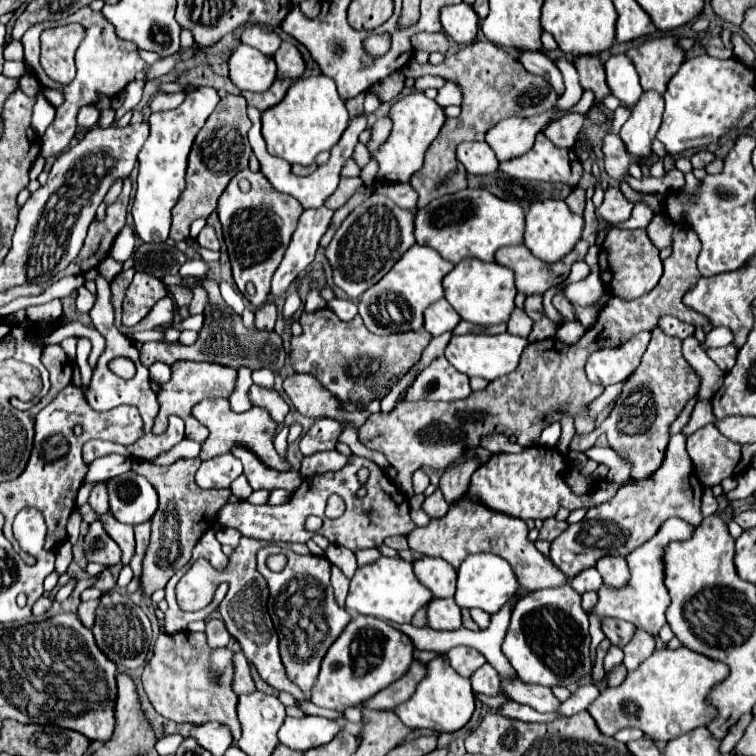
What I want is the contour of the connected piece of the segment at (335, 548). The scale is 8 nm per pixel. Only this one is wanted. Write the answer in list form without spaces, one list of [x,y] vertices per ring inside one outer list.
[[[331,545],[327,551],[325,551],[325,557],[337,565],[345,575],[347,579],[351,575],[355,575],[355,569],[357,569],[357,561],[355,561],[355,555],[351,551],[347,551],[345,547],[339,547],[339,545]]]

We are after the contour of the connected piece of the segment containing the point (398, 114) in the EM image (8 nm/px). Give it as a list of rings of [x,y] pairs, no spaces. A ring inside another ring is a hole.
[[[413,91],[403,99],[395,101],[395,105],[389,111],[389,117],[393,119],[393,131],[389,139],[381,145],[381,149],[371,155],[379,161],[377,179],[405,183],[415,171],[421,169],[423,155],[427,147],[433,143],[433,139],[439,135],[447,117],[445,117],[445,109],[439,103],[429,103],[429,99],[421,91]]]

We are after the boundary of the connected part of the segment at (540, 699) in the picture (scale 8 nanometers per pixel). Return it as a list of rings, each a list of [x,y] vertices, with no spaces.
[[[515,679],[515,681],[503,681],[501,685],[503,685],[503,693],[507,697],[513,697],[519,703],[531,705],[533,709],[537,709],[541,713],[555,711],[561,705],[561,701],[553,695],[553,691],[549,687],[529,685],[529,683],[523,683],[519,679]]]

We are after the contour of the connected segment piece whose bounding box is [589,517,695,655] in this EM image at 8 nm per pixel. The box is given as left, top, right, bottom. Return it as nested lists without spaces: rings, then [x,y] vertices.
[[[671,517],[665,521],[665,525],[659,529],[659,533],[655,533],[655,537],[651,537],[651,541],[645,541],[641,547],[637,547],[635,551],[631,551],[627,555],[627,563],[631,569],[631,579],[627,581],[627,585],[623,589],[611,589],[611,585],[601,585],[599,589],[599,599],[595,609],[591,609],[589,613],[589,633],[591,633],[591,655],[595,653],[595,647],[603,641],[603,617],[615,617],[615,619],[623,619],[633,623],[635,627],[651,633],[653,637],[657,637],[659,629],[667,623],[665,621],[665,609],[671,603],[671,597],[667,593],[667,587],[663,587],[663,553],[665,547],[671,541],[685,541],[693,535],[691,525],[687,525],[687,521],[679,519],[679,517]]]

